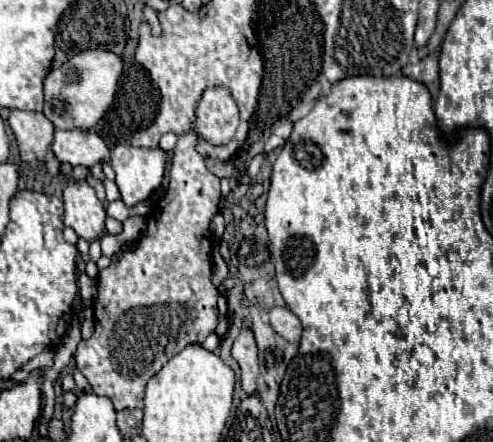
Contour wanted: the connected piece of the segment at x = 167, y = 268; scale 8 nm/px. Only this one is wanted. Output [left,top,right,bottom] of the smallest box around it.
[73,133,221,409]

